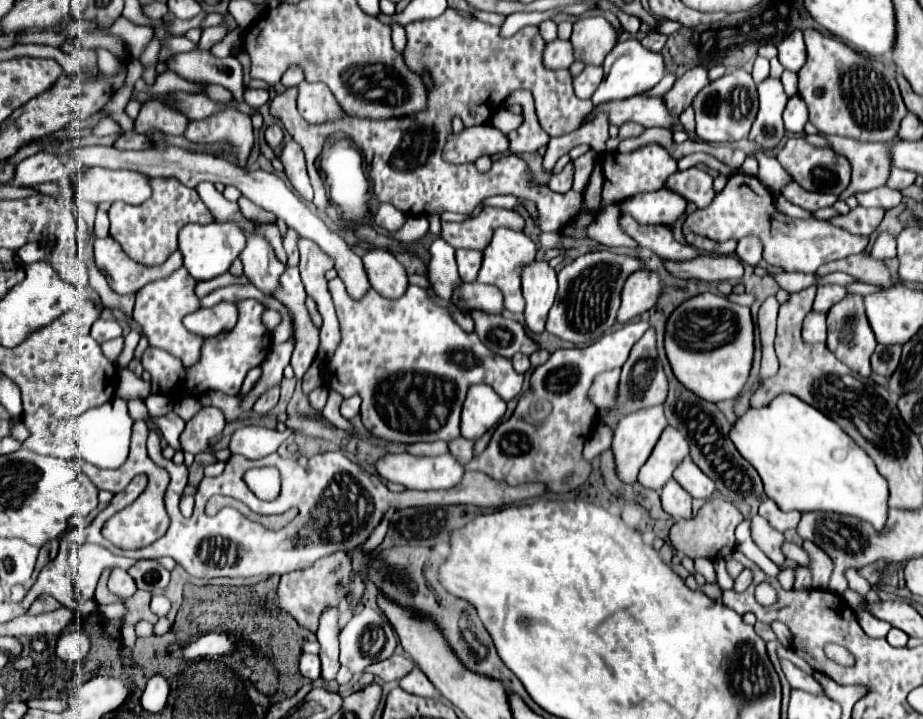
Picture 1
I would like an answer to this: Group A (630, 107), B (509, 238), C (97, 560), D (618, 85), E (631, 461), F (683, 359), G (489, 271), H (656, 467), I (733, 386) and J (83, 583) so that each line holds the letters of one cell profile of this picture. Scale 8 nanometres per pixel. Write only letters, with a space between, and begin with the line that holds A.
A
B G
C J
D
E
F I
H

